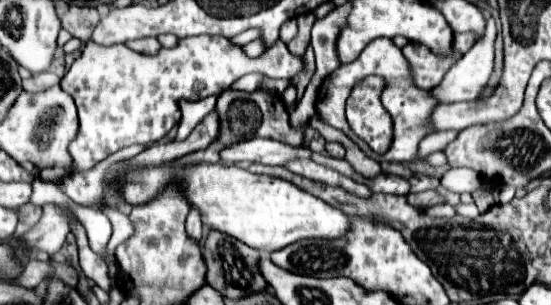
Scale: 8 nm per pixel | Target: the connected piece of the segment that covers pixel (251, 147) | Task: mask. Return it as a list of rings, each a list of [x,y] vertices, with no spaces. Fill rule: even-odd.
[[[252,138],[244,142],[236,142],[234,146],[226,146],[220,154],[222,164],[238,164],[238,162],[260,162],[270,166],[284,166],[292,158],[310,158],[310,148],[294,148],[290,144],[266,138]]]

